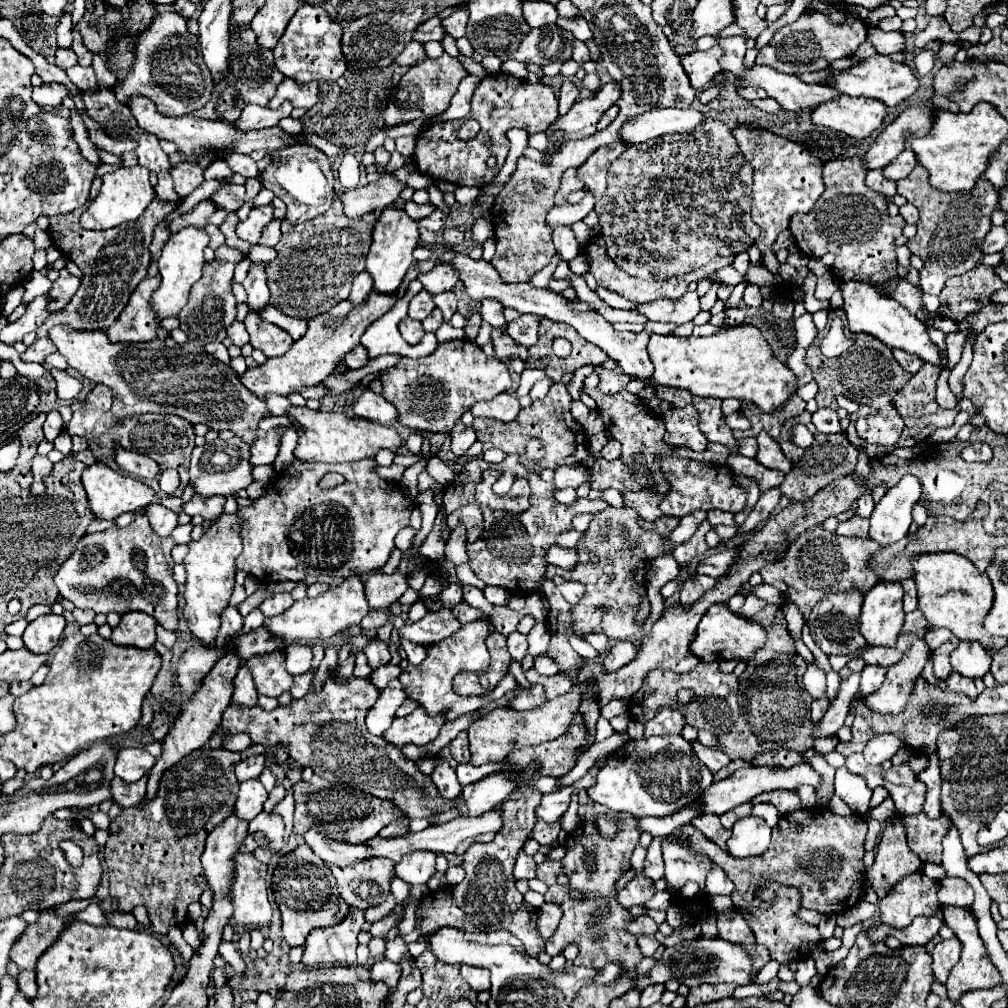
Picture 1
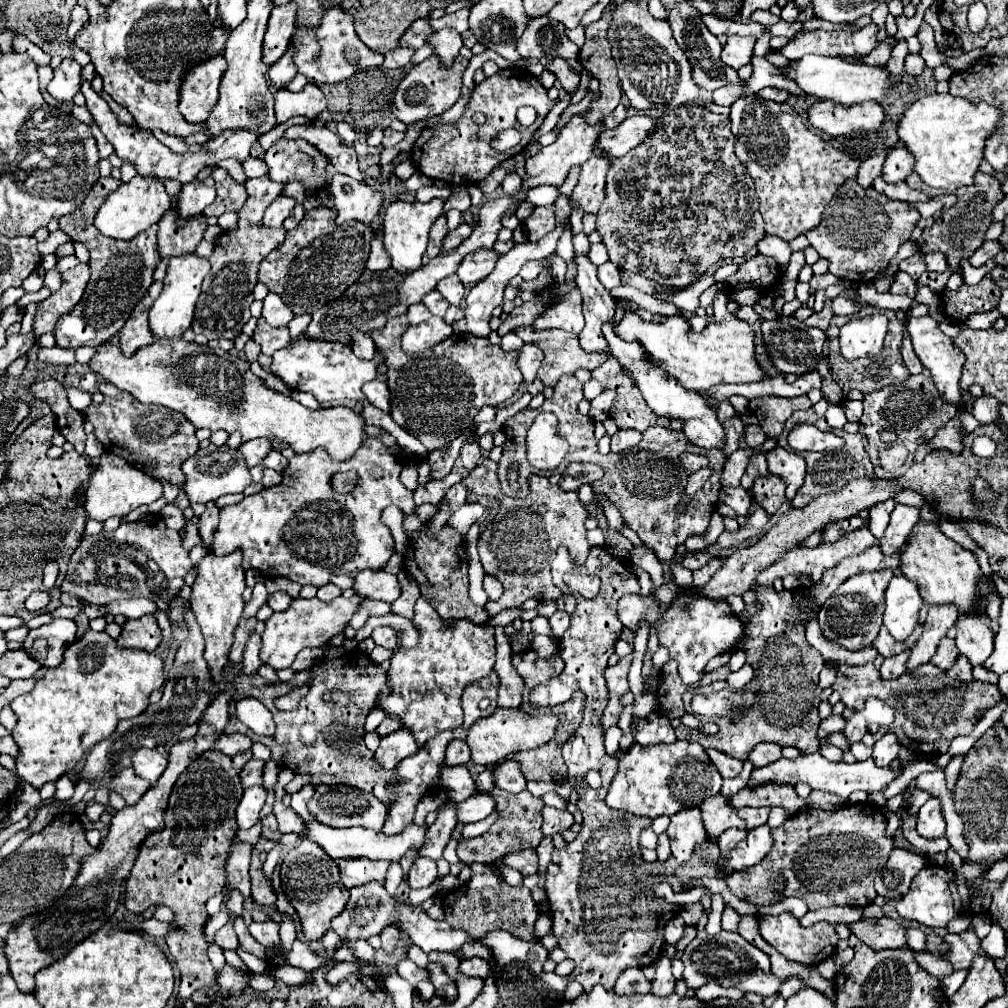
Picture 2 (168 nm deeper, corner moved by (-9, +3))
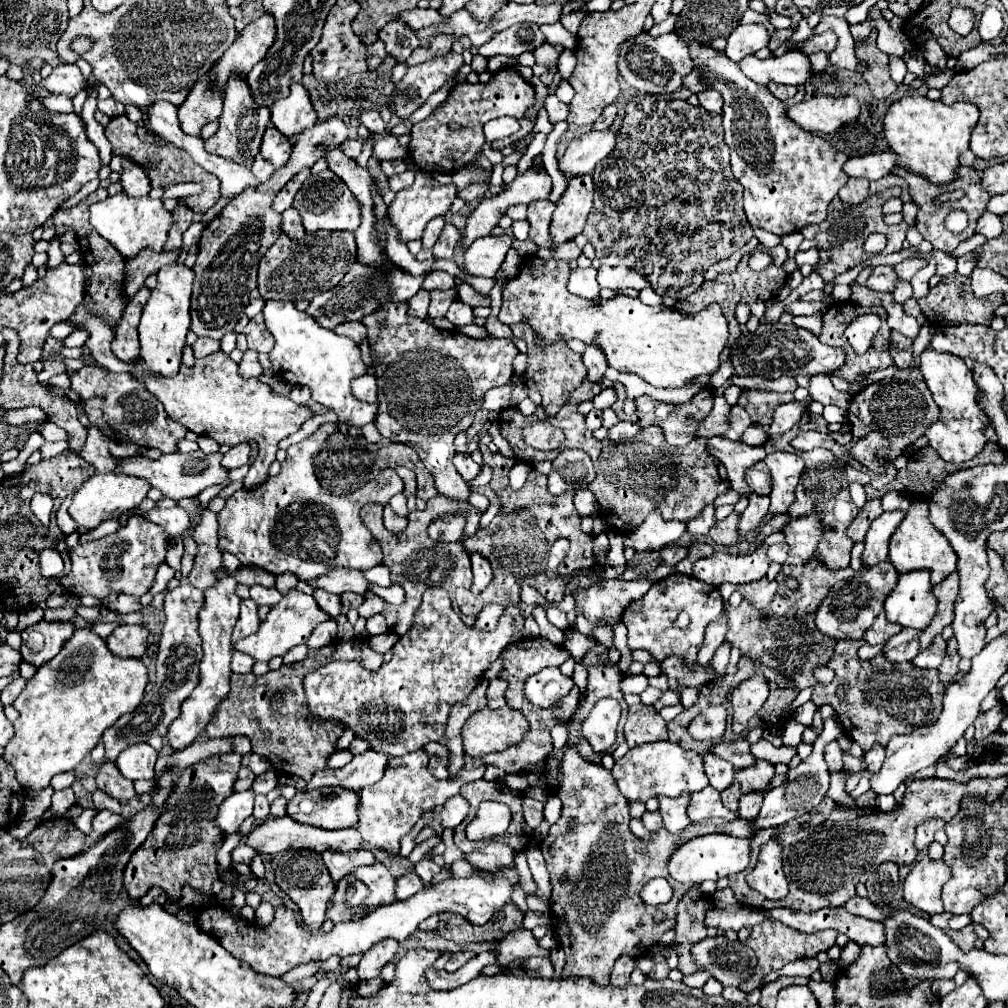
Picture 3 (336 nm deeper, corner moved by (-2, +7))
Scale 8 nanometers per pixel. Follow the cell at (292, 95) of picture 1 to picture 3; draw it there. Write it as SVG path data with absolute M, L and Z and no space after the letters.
M301 84L289 86L289 96L273 104L271 108L271 122L281 130L285 136L299 134L307 128L311 128L317 120L317 112L311 104L309 92Z

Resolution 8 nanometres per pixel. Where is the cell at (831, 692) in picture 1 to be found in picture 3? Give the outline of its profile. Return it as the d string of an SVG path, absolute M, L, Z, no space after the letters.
M829 716L825 718L825 728L821 732L821 736L815 740L813 744L813 754L809 758L805 758L797 768L789 770L787 776L789 780L779 786L779 788L771 788L769 792L765 792L765 800L761 806L759 816L751 822L753 832L761 830L761 828L769 828L769 826L781 826L793 818L801 818L803 814L809 814L811 810L815 810L819 806L819 802L825 798L825 792L829 788L829 774L827 774L827 764L823 760L823 748L835 740L841 734L841 722L837 716Z

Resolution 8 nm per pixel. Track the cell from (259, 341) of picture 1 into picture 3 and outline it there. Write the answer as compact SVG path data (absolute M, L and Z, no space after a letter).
M261 314L249 320L249 324L245 326L245 336L249 348L255 352L269 352L273 348L273 336L269 336L269 330L265 328Z

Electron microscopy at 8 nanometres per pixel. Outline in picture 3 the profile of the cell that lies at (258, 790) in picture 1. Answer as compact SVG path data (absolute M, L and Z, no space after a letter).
M243 790L243 792L233 792L223 804L221 804L221 810L217 814L217 826L225 832L225 834L231 834L231 832L237 832L241 822L245 818L251 816L253 812L253 790Z

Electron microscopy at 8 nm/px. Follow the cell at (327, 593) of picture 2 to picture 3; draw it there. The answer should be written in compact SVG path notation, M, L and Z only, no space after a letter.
M317 588L313 592L313 598L317 600L317 604L331 616L331 618L337 618L341 614L341 600L337 594L331 594L331 592L325 592L323 588Z

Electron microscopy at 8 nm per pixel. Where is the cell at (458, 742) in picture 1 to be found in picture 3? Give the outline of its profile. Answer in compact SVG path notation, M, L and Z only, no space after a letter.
M433 742L425 746L425 752L429 754L429 770L437 778L447 778L449 772L449 748L441 742Z

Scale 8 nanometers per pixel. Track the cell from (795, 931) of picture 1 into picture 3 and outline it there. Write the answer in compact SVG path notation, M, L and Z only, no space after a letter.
M771 918L763 920L761 924L753 926L753 932L751 932L749 940L745 942L745 946L749 946L757 954L759 964L757 964L751 980L747 980L747 984L743 984L739 988L745 990L745 992L753 992L761 984L761 978L765 974L769 974L773 970L781 970L791 960L807 958L807 956L817 956L819 952L829 950L835 944L835 938L837 938L835 930L823 930L823 932L815 932L815 934L803 934L803 932L797 932L797 930L781 924L779 920L771 920Z

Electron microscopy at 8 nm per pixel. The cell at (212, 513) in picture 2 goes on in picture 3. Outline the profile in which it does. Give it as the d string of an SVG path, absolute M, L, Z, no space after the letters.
M203 510L201 520L193 532L193 540L197 544L197 554L189 580L195 588L205 590L213 582L213 572L223 566L221 552L217 550L217 516L211 510Z

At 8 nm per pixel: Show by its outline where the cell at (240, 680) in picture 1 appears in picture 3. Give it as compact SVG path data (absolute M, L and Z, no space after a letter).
M249 598L249 600L243 600L241 604L241 616L233 628L233 644L239 642L241 638L247 638L249 634L255 634L257 628L259 628L259 616L257 616L257 604Z

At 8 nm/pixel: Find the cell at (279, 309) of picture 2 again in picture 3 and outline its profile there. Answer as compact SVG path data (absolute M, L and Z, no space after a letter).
M289 300L265 302L263 316L267 330L275 338L275 346L269 352L273 376L289 384L307 386L315 402L329 406L339 416L339 424L363 426L375 420L377 404L363 402L351 394L351 380L365 374L364 369L367 369L361 360L360 349L353 344L353 340L337 336L333 330L321 328L311 316L299 312Z

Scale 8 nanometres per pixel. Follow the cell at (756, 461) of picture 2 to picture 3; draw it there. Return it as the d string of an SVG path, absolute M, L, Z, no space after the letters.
M757 462L751 468L747 468L745 482L749 484L749 488L753 492L769 494L769 470L767 470L767 466L763 462Z

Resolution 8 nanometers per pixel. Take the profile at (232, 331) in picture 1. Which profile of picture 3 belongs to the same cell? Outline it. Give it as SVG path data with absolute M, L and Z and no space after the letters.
M245 350L243 352L243 358L239 362L239 374L243 378L251 378L251 376L263 374L263 368L261 368L261 364L257 360L257 352L253 352L253 350Z

